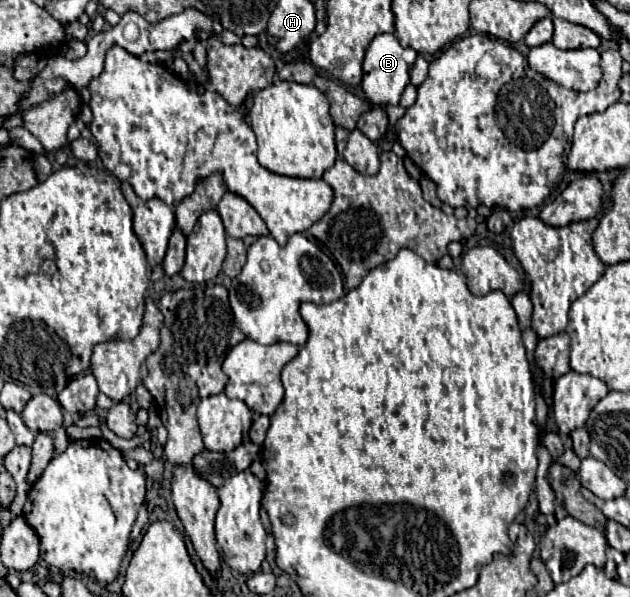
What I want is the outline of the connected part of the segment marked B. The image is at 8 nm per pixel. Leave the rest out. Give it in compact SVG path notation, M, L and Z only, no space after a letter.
M380 33L372 39L366 57L364 57L364 79L362 91L366 101L372 105L398 105L402 91L410 83L410 71L414 67L418 53L410 47L402 47L392 33Z

